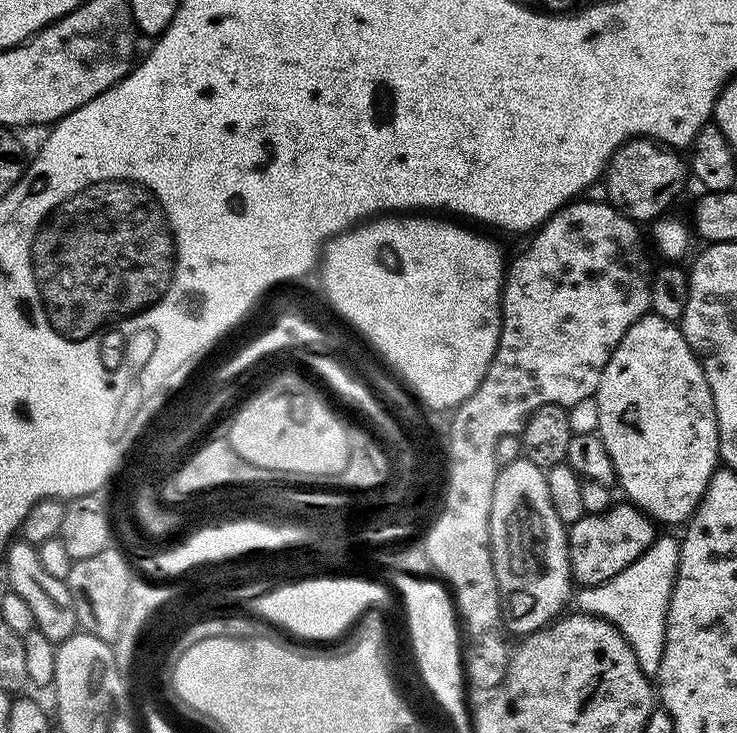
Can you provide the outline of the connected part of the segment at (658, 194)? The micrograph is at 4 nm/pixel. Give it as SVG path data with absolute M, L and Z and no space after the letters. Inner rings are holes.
M647 138L627 140L610 158L604 169L602 183L608 191L607 203L637 222L655 222L669 211L668 208L680 196L684 179L690 176L686 160L679 151Z

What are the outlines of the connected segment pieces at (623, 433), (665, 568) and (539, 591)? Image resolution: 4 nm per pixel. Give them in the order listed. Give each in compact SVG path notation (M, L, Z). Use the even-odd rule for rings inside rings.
M655 314L646 315L638 322L634 322L630 326L630 330L626 330L622 342L618 342L610 362L606 362L606 370L602 370L602 378L595 394L595 400L598 408L598 435L614 462L618 488L621 488L628 495L625 497L631 503L641 508L648 516L651 516L657 525L687 525L688 519L692 517L694 510L704 497L704 491L708 488L710 478L716 473L718 461L720 460L720 443L718 442L718 422L716 421L714 398L710 394L710 386L706 382L706 374L702 370L698 358L693 354L692 347L686 342L684 333L680 331L673 321L664 320Z
M657 535L652 545L638 559L630 562L626 570L592 588L581 587L574 596L574 604L576 600L575 607L579 611L610 622L622 634L622 638L630 642L630 650L634 650L634 658L638 658L638 666L642 666L650 678L659 673L662 662L662 650L666 642L666 614L676 581L679 556L680 541L675 535ZM660 576L664 576L664 580L660 580Z
M521 458L503 465L497 471L494 490L492 491L492 501L490 502L490 546L492 547L494 574L498 578L498 586L500 587L500 610L504 613L503 627L509 633L511 633L510 631L517 632L517 637L520 638L528 636L532 632L537 632L539 628L548 627L565 611L564 603L567 600L569 603L570 597L573 595L574 581L570 570L570 554L568 553L568 528L559 520L558 514L555 513L554 505L550 498L550 489L547 485L545 469L534 466L534 462Z

